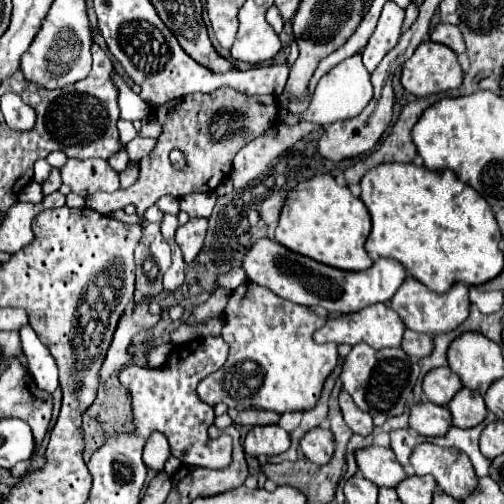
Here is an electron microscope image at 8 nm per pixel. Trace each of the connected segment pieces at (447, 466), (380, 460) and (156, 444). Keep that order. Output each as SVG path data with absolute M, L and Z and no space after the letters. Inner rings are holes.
M431 443L417 445L411 455L415 475L433 475L443 493L463 501L477 487L479 477L469 457L457 449L443 449Z
M365 447L355 453L359 471L365 479L373 481L379 487L395 487L407 479L405 469L395 459L395 453L385 447Z
M153 433L143 449L143 461L149 469L161 473L163 467L165 467L165 461L171 457L171 451L169 451L169 443L165 439L165 435L161 433Z

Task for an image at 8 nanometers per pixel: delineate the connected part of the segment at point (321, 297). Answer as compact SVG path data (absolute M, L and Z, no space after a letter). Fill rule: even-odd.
M259 239L245 253L243 269L247 271L249 281L271 289L275 295L299 305L321 305L329 313L353 313L375 303L387 303L407 277L405 267L393 259L381 257L363 273L347 273L309 261L309 257L301 257L299 253L291 253L273 239Z

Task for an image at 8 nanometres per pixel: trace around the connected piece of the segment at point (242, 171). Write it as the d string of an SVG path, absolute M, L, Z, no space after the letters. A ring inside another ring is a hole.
M279 123L273 131L245 145L233 161L233 169L229 175L233 187L235 189L245 187L249 181L261 175L275 157L291 149L299 139L307 137L311 131L317 131L319 127L321 125L315 125L315 123L299 123L295 127L287 127Z

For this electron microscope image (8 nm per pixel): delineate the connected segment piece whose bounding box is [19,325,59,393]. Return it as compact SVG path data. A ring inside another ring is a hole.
M25 325L19 331L19 335L21 335L23 351L29 359L29 375L33 377L39 389L53 393L59 387L59 381L57 381L57 365L49 349L35 337L35 331L29 325Z

